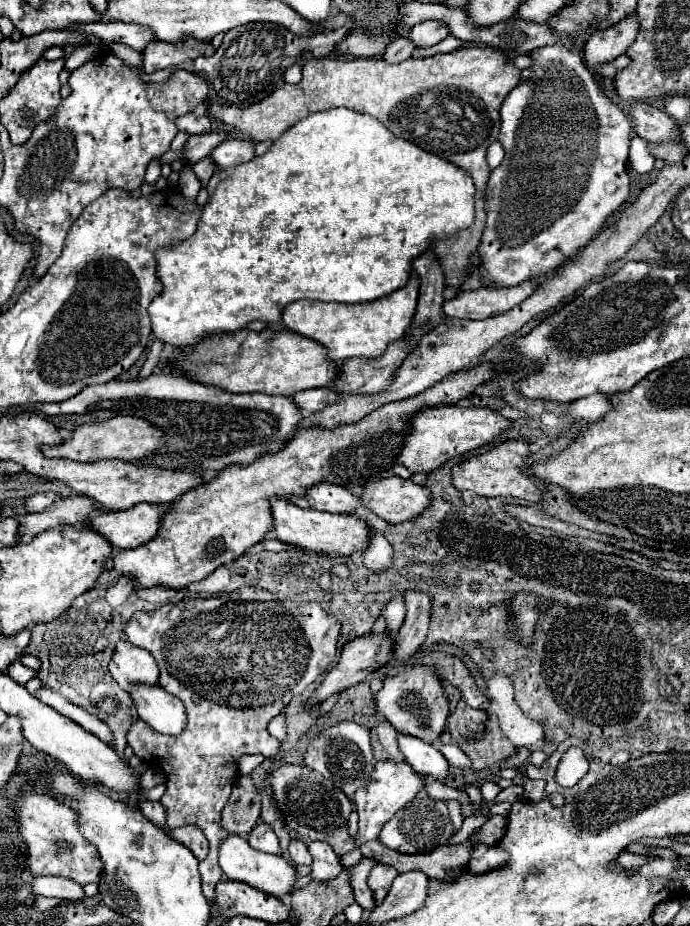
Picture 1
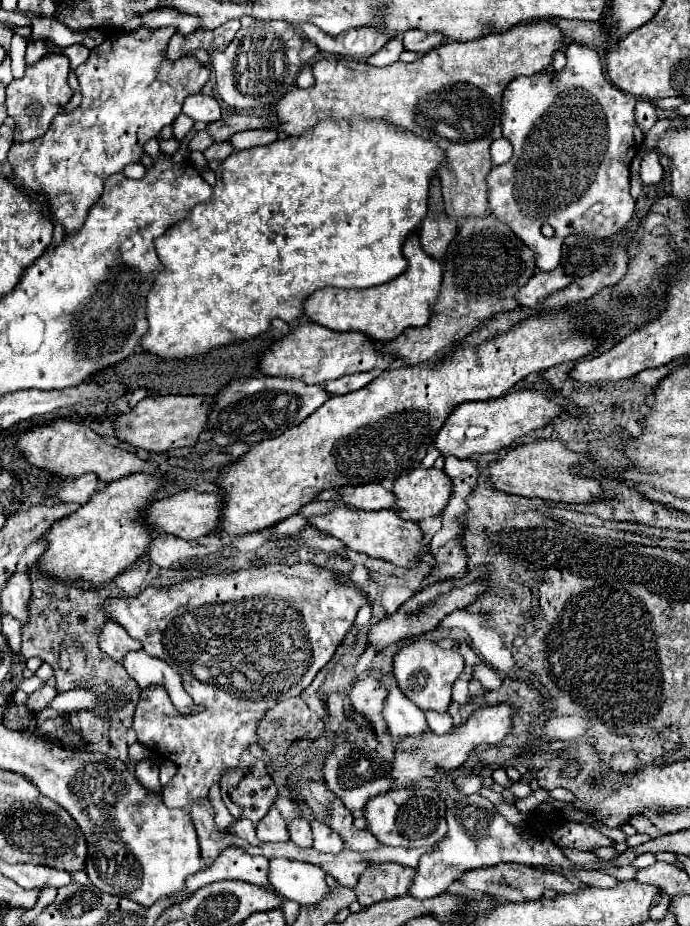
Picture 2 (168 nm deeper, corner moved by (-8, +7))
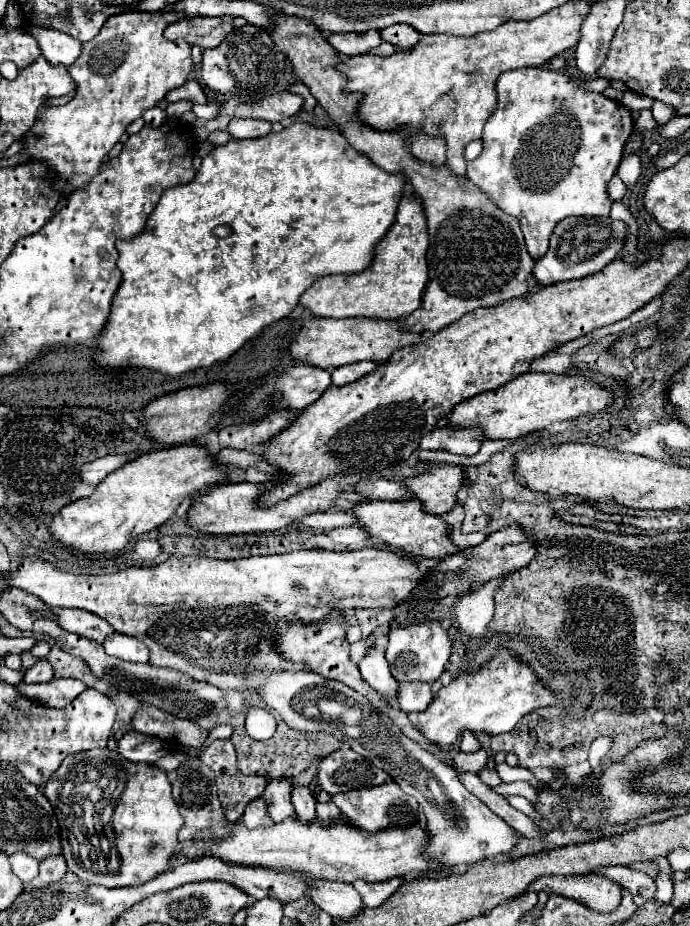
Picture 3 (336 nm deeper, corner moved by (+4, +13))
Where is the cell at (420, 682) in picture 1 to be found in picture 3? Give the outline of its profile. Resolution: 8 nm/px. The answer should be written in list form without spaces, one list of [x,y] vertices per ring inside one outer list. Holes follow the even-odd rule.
[[[425,621],[419,625],[405,625],[389,631],[387,661],[391,665],[391,675],[397,681],[425,681],[433,683],[445,671],[451,655],[451,639],[439,621]]]

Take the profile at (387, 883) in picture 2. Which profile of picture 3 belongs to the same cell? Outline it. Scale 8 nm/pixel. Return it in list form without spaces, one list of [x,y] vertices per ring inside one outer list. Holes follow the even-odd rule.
[[[403,877],[397,879],[389,879],[389,881],[379,881],[379,883],[365,883],[365,881],[357,881],[353,883],[353,887],[357,889],[357,893],[361,895],[365,907],[373,909],[383,905],[401,885],[403,885]]]

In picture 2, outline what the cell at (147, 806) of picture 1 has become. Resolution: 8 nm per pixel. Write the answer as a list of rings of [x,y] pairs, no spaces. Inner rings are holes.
[[[145,759],[145,761],[137,763],[135,777],[137,777],[137,781],[139,781],[145,789],[151,789],[153,793],[161,793],[161,783],[159,783],[159,767],[157,767],[155,759]]]

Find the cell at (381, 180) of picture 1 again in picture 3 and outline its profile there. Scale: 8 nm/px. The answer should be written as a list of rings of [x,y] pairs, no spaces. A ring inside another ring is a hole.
[[[293,123],[285,127],[281,133],[269,133],[259,139],[231,139],[227,145],[215,147],[201,163],[197,175],[187,185],[169,187],[163,191],[161,201],[157,203],[155,211],[149,215],[149,225],[137,237],[129,241],[117,241],[115,247],[119,251],[117,267],[121,271],[119,289],[113,295],[109,321],[105,323],[105,331],[97,337],[97,351],[93,355],[93,363],[97,369],[107,373],[123,373],[127,369],[149,369],[159,371],[163,375],[183,375],[187,371],[199,367],[211,367],[217,361],[229,359],[237,349],[241,349],[249,339],[257,337],[267,325],[291,315],[299,297],[305,289],[309,289],[319,277],[333,275],[333,273],[359,273],[369,267],[373,261],[373,247],[383,239],[389,227],[395,221],[399,199],[403,197],[405,179],[401,175],[391,175],[379,169],[373,161],[365,159],[363,153],[355,151],[347,145],[345,137],[335,127],[315,127],[309,123]],[[217,225],[229,225],[233,231],[231,235],[217,239],[213,237],[213,229]]]

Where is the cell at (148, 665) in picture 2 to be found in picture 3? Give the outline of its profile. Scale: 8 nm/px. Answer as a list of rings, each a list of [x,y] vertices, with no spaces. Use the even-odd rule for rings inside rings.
[[[115,631],[113,637],[105,637],[103,647],[109,655],[119,657],[123,661],[137,661],[137,663],[149,661],[149,649],[137,637],[129,637],[129,635]]]

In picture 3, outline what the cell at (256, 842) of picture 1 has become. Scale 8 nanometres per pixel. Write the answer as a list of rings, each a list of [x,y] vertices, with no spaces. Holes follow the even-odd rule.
[[[261,797],[255,799],[255,801],[251,801],[251,803],[245,807],[243,823],[245,823],[245,827],[249,827],[249,829],[273,825],[273,819],[271,819],[269,813],[267,813],[267,805],[265,805],[265,801],[263,801]]]

